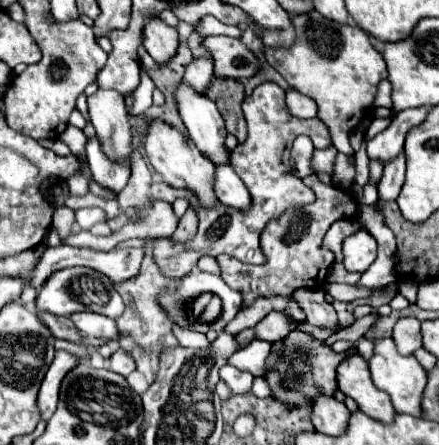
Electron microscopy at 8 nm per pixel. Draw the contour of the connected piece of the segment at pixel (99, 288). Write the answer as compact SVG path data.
M70 267L70 269L56 271L56 275L50 275L48 283L44 283L44 287L38 289L36 311L48 311L64 317L70 317L72 313L80 313L80 311L92 311L118 319L124 313L124 301L104 273L98 273L88 267Z

